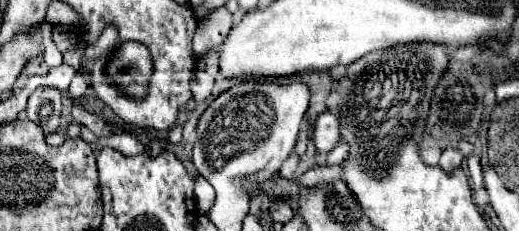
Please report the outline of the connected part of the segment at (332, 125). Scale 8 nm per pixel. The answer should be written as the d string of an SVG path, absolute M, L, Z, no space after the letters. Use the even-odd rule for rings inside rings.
M323 112L317 118L315 130L313 130L313 142L315 142L317 150L321 154L327 154L329 150L333 150L337 146L339 138L341 138L341 118L337 114Z

